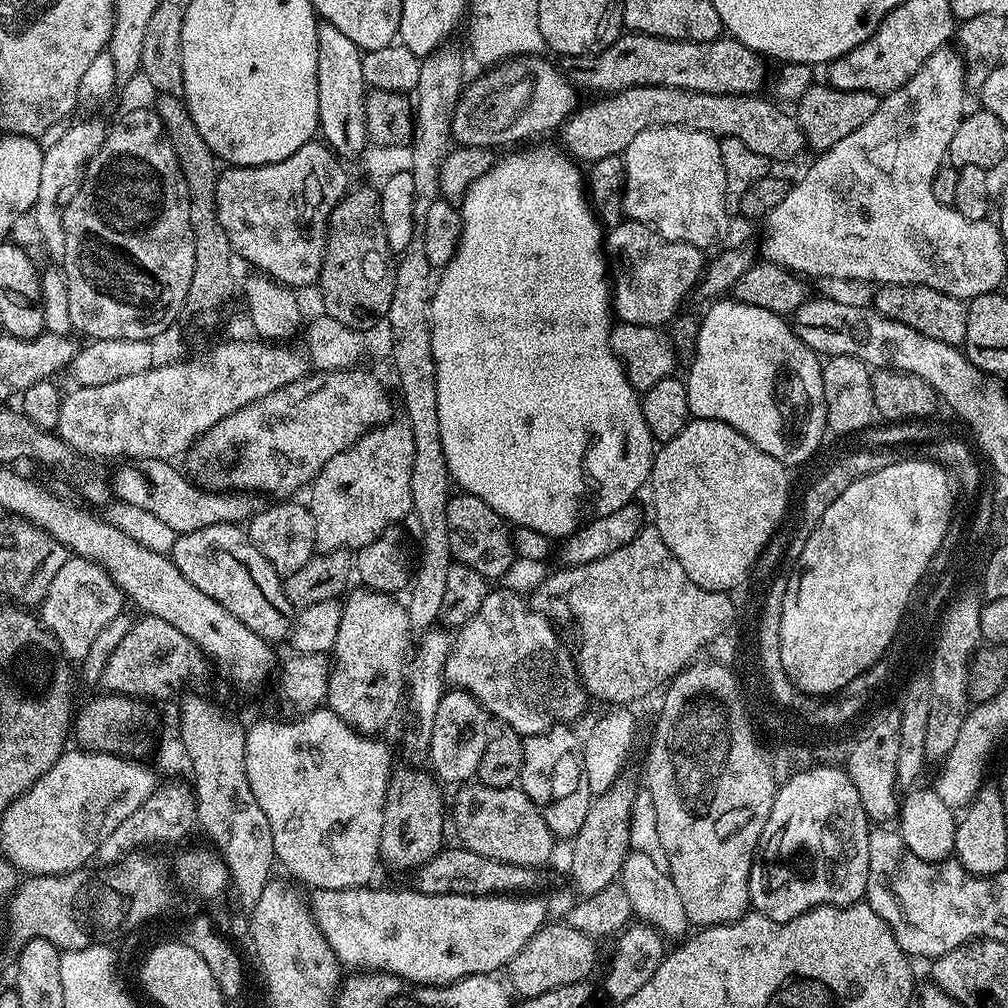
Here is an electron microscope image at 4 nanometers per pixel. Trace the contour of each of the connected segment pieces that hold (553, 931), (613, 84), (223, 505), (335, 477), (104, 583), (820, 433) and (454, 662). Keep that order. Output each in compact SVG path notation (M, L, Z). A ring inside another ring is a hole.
M567 922L545 924L508 965L506 975L512 979L511 991L515 995L517 992L517 997L525 998L544 994L556 987L587 981L588 975L596 968L596 944L593 937L582 934L582 930L574 930Z
M629 31L594 56L573 56L563 63L563 71L577 89L589 88L596 92L592 94L611 94L638 86L670 86L706 94L743 96L759 93L764 84L765 61L760 53L731 38L694 42Z
M138 460L121 464L124 465L110 476L113 497L140 512L149 512L172 534L206 530L206 526L215 524L240 526L251 520L262 507L261 497L250 492L209 492L199 484L193 484L181 469L180 473L175 468L175 463L167 460Z
M403 419L373 428L372 431L358 438L354 446L345 452L334 454L326 466L316 475L310 485L312 500L310 507L314 518L316 547L320 552L339 552L344 549L357 550L366 546L392 525L399 525L404 515L413 511L411 502L411 468L414 466L414 434L411 426Z
M69 555L62 570L54 574L54 582L46 590L43 600L38 605L40 623L52 633L60 651L69 661L83 660L90 642L98 638L102 626L125 611L126 597L116 583L108 577L104 569L93 560L83 560L81 556Z
M720 298L709 303L707 308L708 313L705 314L704 321L701 322L700 329L696 332L696 353L692 356L692 365L688 368L688 376L686 375L689 413L698 420L717 420L734 426L734 430L738 430L746 438L750 438L750 442L754 442L754 446L758 446L758 450L766 450L766 454L770 454L770 458L778 458L778 462L782 462L785 466L806 463L819 450L828 428L826 398L823 397L821 357L798 339L791 323L785 317L774 314L770 310L762 310L762 306L746 306L746 302Z
M496 590L489 591L486 602L482 602L481 608L478 609L478 614L474 614L474 618L470 618L470 622L466 622L455 633L452 641L452 649L446 658L446 666L444 667L445 681L452 688L461 688L464 692L477 700L489 717L506 722L510 726L514 726L514 730L519 732L521 737L533 736L534 734L542 734L546 730L550 730L555 724L571 725L572 720L576 720L584 712L584 707L590 704L590 697L584 685L580 683L580 676L576 672L576 662L571 651L568 652L560 645L560 636L555 632L553 621L549 620L543 612L537 610L531 603L528 604L516 592L496 592Z

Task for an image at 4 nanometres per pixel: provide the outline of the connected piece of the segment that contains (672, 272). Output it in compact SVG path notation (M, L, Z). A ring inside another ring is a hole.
M627 218L613 224L606 232L606 259L610 265L610 287L612 289L612 310L615 319L622 324L637 324L660 328L680 308L680 303L693 295L696 283L704 273L706 256L701 249L686 242L674 242L662 238L637 220Z

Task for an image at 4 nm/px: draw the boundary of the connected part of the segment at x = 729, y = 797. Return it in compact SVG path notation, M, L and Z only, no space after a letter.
M693 662L683 668L678 675L673 676L667 685L668 693L660 704L660 717L656 720L656 729L652 732L652 741L648 744L648 757L644 760L644 782L643 787L654 796L654 811L656 832L662 857L666 863L668 876L678 886L678 895L682 898L682 906L686 909L688 923L692 926L707 926L710 924L729 924L738 918L742 918L749 911L750 901L748 899L748 883L750 882L750 870L752 859L756 857L756 847L762 838L762 830L766 830L766 818L770 818L770 810L774 806L778 779L772 773L773 761L763 755L756 744L753 743L748 724L752 718L749 713L749 705L746 697L740 693L740 684L736 676L731 672L727 663L707 662L700 664Z

